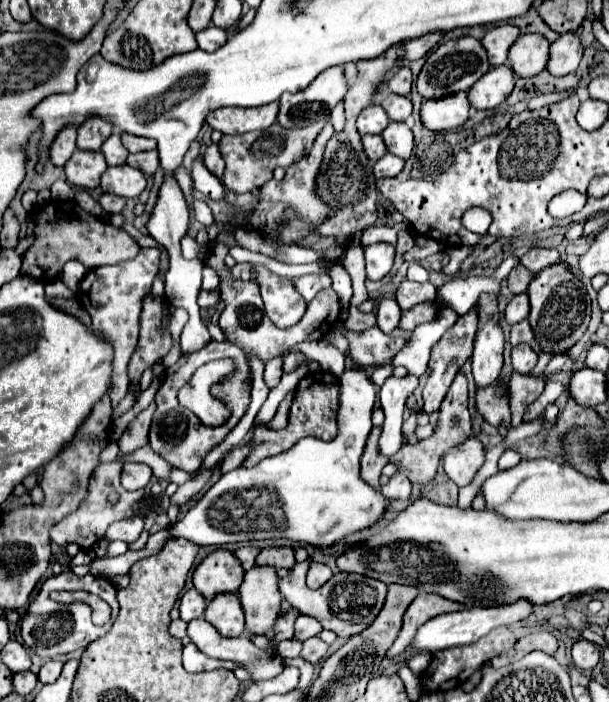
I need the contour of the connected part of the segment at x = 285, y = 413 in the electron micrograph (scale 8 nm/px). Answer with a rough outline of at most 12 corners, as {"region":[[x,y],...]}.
{"region":[[293,392],[279,404],[273,419],[267,424],[271,430],[287,426]]}

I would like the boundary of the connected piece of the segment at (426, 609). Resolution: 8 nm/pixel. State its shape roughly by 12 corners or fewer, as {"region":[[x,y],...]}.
{"region":[[419,594],[407,608],[387,656],[403,654],[421,624],[455,612],[459,602]]}

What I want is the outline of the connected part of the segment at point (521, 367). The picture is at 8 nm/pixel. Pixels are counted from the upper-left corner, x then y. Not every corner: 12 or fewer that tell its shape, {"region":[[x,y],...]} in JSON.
{"region":[[529,346],[513,348],[513,372],[529,374],[537,354]]}

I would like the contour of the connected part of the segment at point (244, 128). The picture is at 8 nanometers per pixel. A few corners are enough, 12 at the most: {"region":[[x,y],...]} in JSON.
{"region":[[279,102],[263,108],[219,108],[207,124],[223,134],[269,128]]}

